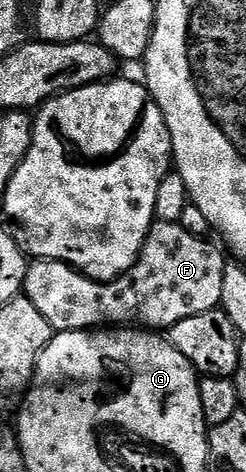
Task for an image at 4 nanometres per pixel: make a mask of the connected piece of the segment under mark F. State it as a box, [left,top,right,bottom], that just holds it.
[23,220,226,332]

